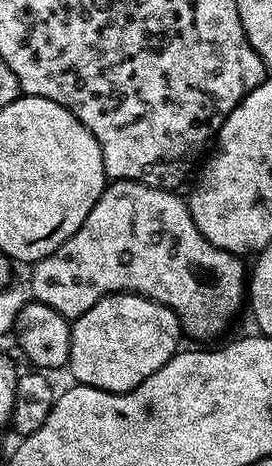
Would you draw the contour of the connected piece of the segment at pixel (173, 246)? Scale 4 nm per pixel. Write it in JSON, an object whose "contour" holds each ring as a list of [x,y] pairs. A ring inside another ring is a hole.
{"contour":[[[112,181],[97,204],[93,204],[77,233],[30,267],[30,297],[41,304],[49,304],[49,308],[61,312],[69,320],[77,320],[107,294],[140,294],[168,306],[177,316],[180,331],[186,337],[187,334],[191,338],[217,337],[238,316],[242,306],[244,309],[249,274],[245,266],[243,270],[244,259],[240,255],[217,248],[201,236],[197,224],[193,224],[191,209],[177,195],[143,182]]]}

